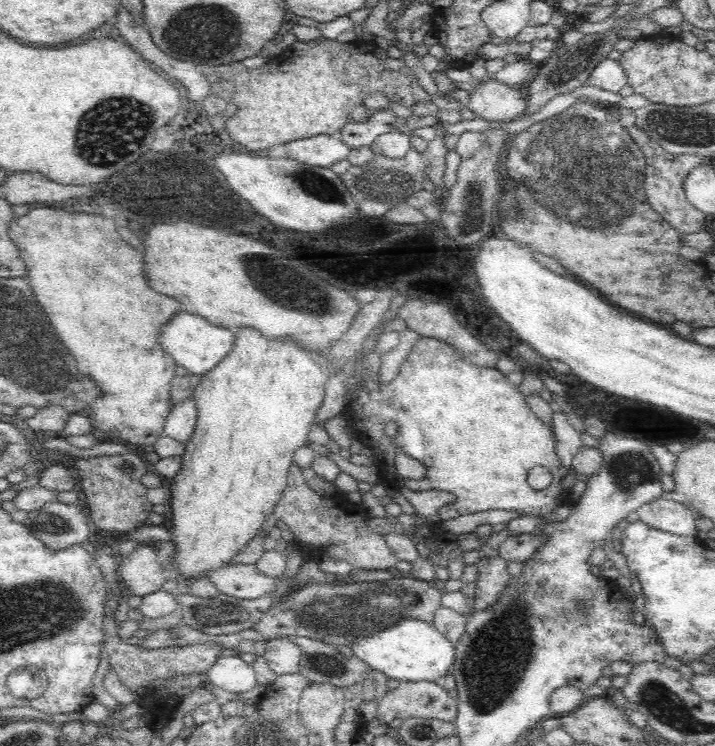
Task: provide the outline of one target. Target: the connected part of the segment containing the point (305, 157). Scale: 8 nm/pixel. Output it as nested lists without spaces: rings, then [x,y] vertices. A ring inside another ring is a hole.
[[[314,134],[286,144],[285,156],[296,161],[331,168],[332,164],[347,159],[352,149],[346,141],[332,134]]]

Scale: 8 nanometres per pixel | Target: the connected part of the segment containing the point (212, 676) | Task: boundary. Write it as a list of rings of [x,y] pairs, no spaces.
[[[233,652],[223,653],[206,673],[214,686],[236,695],[252,690],[257,683],[252,664],[242,661]]]

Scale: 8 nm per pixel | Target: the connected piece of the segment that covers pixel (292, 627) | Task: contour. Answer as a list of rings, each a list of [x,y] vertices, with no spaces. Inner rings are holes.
[[[411,577],[392,578],[384,582],[339,583],[329,581],[312,584],[304,590],[289,591],[276,601],[250,630],[265,638],[300,636],[329,646],[348,646],[347,643],[365,635],[386,629],[402,619],[414,618],[432,625],[434,614],[442,605],[444,592],[430,586],[430,582]]]

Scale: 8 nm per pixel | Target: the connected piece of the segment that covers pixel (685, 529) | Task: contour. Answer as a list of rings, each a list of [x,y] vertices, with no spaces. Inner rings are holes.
[[[662,497],[647,502],[637,510],[638,520],[658,530],[678,536],[696,536],[696,523],[690,506]]]

